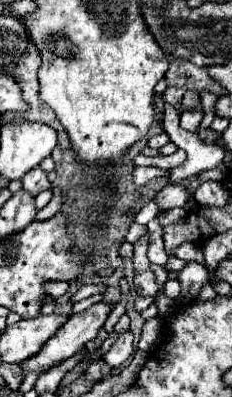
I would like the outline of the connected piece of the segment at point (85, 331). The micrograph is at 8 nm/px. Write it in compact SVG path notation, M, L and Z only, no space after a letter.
M109 301L95 303L93 307L75 313L69 317L69 321L57 331L55 337L51 337L35 357L21 363L23 375L27 371L47 371L51 365L61 363L63 359L75 355L79 349L83 349L91 339L97 337L99 329L103 327L105 319L113 311L113 305Z

